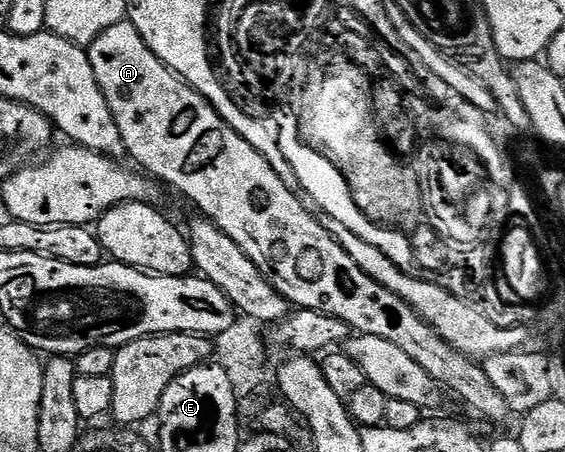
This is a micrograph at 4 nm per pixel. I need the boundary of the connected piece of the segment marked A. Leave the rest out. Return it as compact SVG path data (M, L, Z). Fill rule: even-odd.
M126 20L107 28L88 47L91 68L95 68L95 80L99 80L99 88L111 108L111 116L115 116L115 124L119 124L119 132L123 136L123 144L128 157L138 162L142 171L148 172L154 179L160 180L166 187L174 186L181 194L186 194L200 213L216 224L220 230L263 272L263 276L280 294L294 307L307 310L313 314L328 314L347 323L350 331L358 334L379 336L382 340L391 340L400 350L407 352L427 376L436 380L438 387L454 390L475 413L489 422L505 422L511 418L507 400L496 391L482 365L470 355L462 354L448 342L443 341L437 331L424 321L416 310L399 296L392 294L383 284L371 280L347 252L343 252L340 244L312 218L295 200L295 196L283 184L283 180L271 168L271 164L247 140L243 140L226 124L212 104L206 102L204 96L190 88L178 78L169 67L147 48L143 36Z

